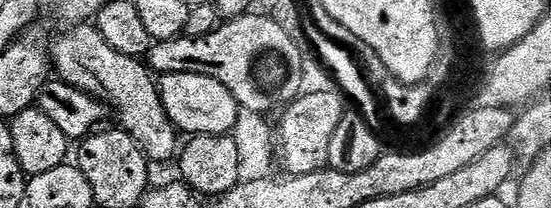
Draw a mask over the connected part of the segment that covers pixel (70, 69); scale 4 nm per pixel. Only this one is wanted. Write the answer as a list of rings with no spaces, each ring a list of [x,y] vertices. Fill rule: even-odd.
[[[79,23],[63,33],[49,49],[49,61],[58,80],[90,93],[104,106],[119,112],[118,124],[143,148],[148,162],[176,160],[181,137],[163,106],[163,97],[152,70],[140,58],[121,55],[105,43],[105,35],[94,24]],[[180,140],[180,141],[179,141]]]

